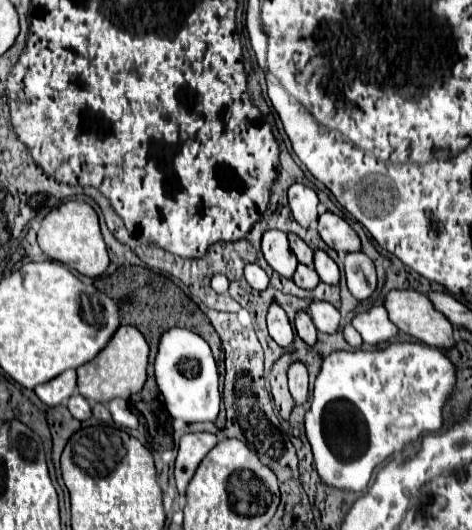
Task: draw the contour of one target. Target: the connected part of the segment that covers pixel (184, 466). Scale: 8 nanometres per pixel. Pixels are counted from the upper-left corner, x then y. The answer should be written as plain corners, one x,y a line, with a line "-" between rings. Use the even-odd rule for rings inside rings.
187,433
181,437
175,461
175,483
181,499
185,497
185,487
191,481
197,465
215,445
217,437
213,433

